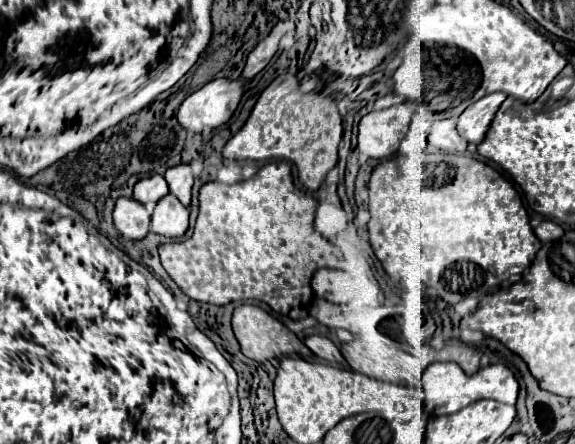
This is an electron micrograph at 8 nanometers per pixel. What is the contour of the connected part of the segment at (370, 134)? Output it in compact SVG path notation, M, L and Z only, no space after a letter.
M402 102L380 112L368 112L358 124L358 152L362 156L394 156L408 132L416 104Z

